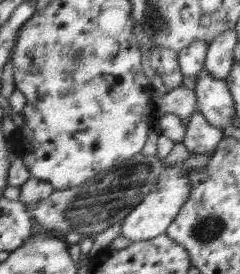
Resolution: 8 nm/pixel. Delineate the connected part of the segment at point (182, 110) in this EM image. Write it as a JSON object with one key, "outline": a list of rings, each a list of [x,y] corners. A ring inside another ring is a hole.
{"outline":[[[178,86],[168,90],[166,94],[158,96],[156,99],[157,115],[162,116],[166,112],[176,114],[182,120],[182,123],[187,126],[189,118],[197,110],[197,100],[195,92],[187,87]]]}

